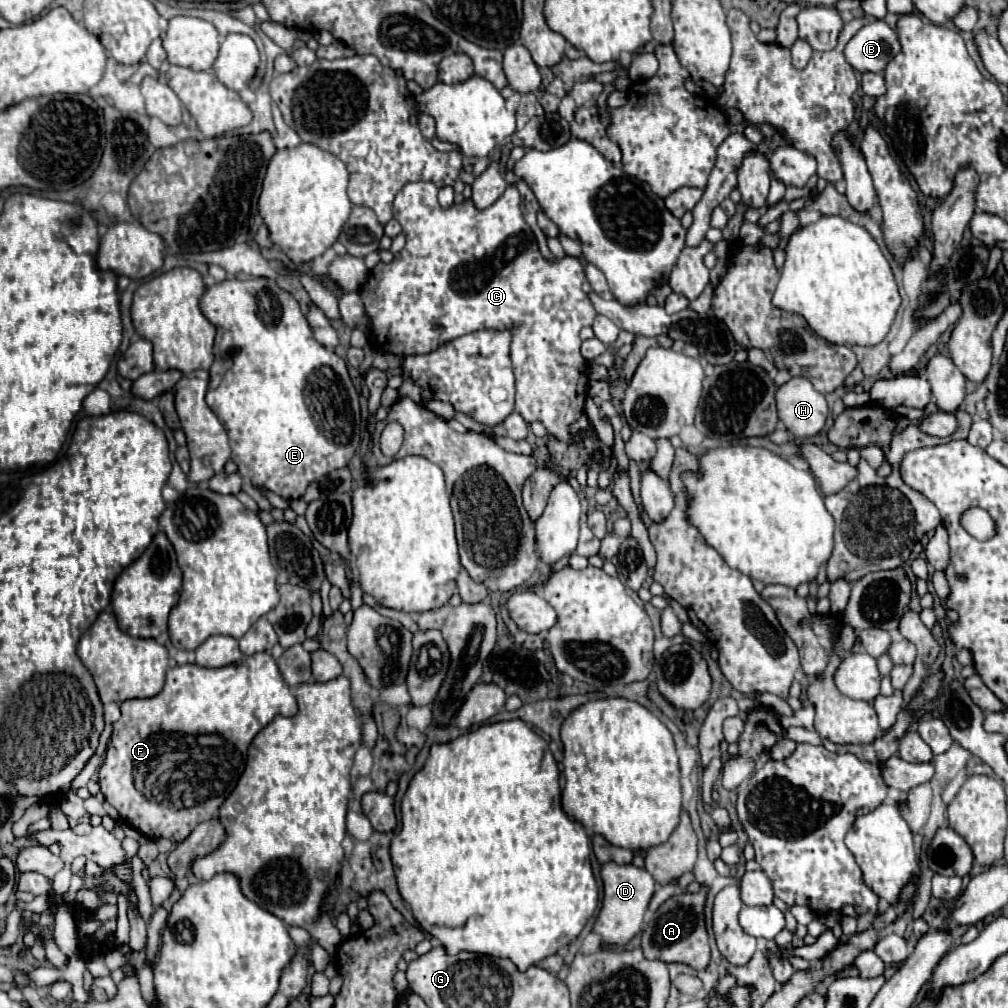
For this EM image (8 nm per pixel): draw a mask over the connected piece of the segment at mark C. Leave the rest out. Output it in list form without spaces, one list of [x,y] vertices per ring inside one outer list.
[[[418,181],[418,183],[408,183],[404,185],[404,189],[400,189],[400,193],[396,195],[396,201],[394,201],[394,217],[398,219],[398,223],[402,225],[404,229],[404,235],[406,235],[406,245],[400,253],[394,255],[394,259],[390,263],[378,263],[374,269],[370,269],[370,277],[368,281],[360,287],[360,297],[362,297],[362,303],[364,303],[364,309],[366,309],[366,315],[370,319],[370,343],[376,351],[382,351],[382,353],[392,353],[392,355],[398,355],[398,357],[408,357],[408,355],[422,355],[422,353],[430,353],[432,349],[436,349],[438,345],[444,345],[460,335],[466,335],[466,333],[472,333],[472,331],[480,331],[480,329],[508,329],[514,337],[514,345],[512,345],[512,351],[510,351],[510,357],[512,357],[512,369],[514,369],[514,379],[516,379],[516,411],[528,421],[528,423],[534,423],[534,421],[540,421],[546,431],[556,437],[558,441],[564,441],[566,445],[576,445],[580,443],[584,437],[586,437],[586,431],[578,431],[576,435],[570,433],[570,427],[582,417],[584,413],[584,401],[586,401],[586,383],[588,383],[588,367],[586,367],[586,359],[580,355],[580,329],[584,325],[592,325],[594,317],[596,317],[596,311],[592,307],[592,301],[588,299],[588,295],[582,291],[582,283],[586,279],[584,275],[584,265],[580,263],[574,263],[570,259],[554,259],[554,261],[548,261],[542,257],[540,249],[538,249],[538,243],[536,243],[536,237],[532,233],[532,229],[526,225],[524,221],[524,215],[522,215],[522,209],[520,209],[520,193],[516,189],[516,185],[510,185],[504,195],[490,207],[486,209],[476,209],[472,199],[464,199],[462,203],[454,203],[452,207],[444,209],[440,207],[438,203],[438,191],[436,191],[436,185],[432,183],[424,183],[424,181]]]

